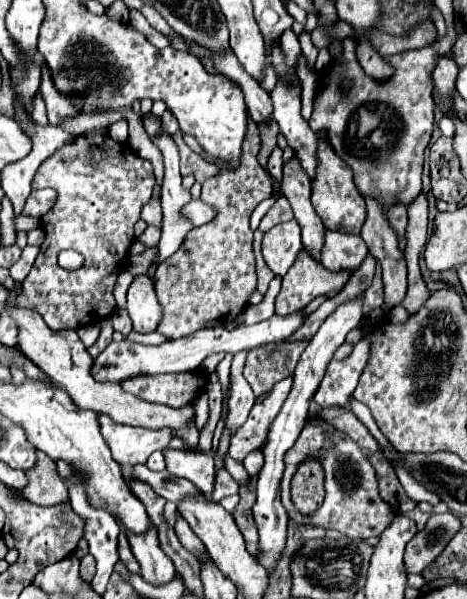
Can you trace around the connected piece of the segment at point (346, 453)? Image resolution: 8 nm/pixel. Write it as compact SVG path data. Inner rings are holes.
M306 424L298 442L292 446L292 450L288 450L288 454L284 454L284 466L286 468L284 468L284 478L280 486L280 498L292 522L324 526L330 530L338 530L352 540L366 540L370 536L380 536L382 530L396 516L392 506L388 506L378 494L376 474L368 458L360 452L360 448L348 436L340 434L330 424ZM310 454L316 456L326 470L326 500L314 514L304 516L290 502L290 478L296 472L296 466Z

